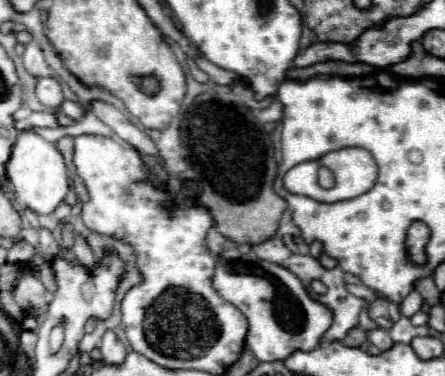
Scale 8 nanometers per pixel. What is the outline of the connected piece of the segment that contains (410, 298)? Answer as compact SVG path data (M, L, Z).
M410 291L410 293L404 297L404 301L400 303L402 315L412 317L412 315L420 309L420 305L422 305L422 297L420 297L420 293L418 293L418 291Z

